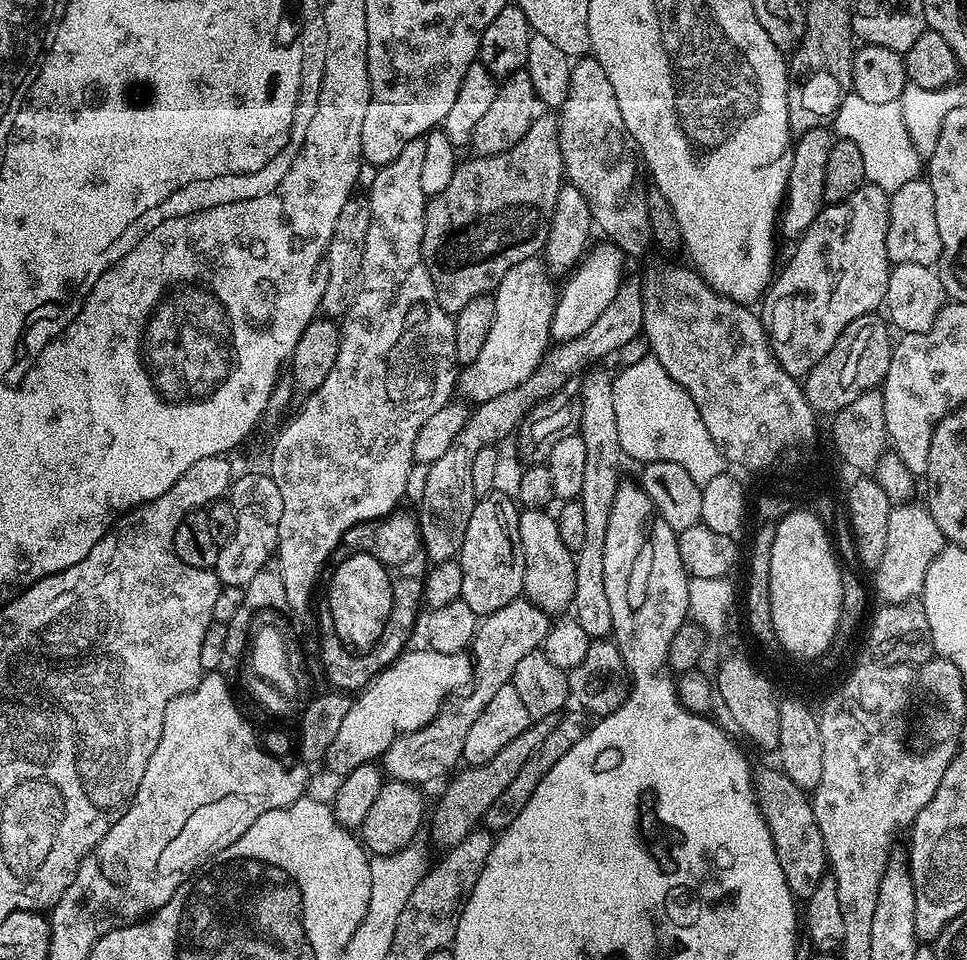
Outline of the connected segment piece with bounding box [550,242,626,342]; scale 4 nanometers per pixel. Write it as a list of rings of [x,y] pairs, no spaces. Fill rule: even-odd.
[[[603,243],[597,246],[596,253],[594,253],[594,248],[591,255],[576,264],[571,273],[572,280],[566,281],[564,292],[562,288],[557,295],[556,308],[552,312],[552,331],[550,333],[553,341],[573,340],[586,334],[590,330],[590,326],[594,326],[594,322],[598,322],[598,317],[606,311],[606,306],[610,306],[610,302],[614,302],[621,283],[625,279],[626,257],[615,244]]]

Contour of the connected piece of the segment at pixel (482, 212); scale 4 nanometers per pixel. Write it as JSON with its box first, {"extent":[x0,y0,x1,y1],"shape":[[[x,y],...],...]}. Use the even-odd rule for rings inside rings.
{"extent":[422,114,565,314],"shape":[[[540,114],[532,121],[530,130],[525,136],[517,142],[510,150],[506,150],[497,156],[477,156],[473,155],[472,160],[468,160],[459,165],[454,174],[454,178],[450,182],[450,186],[446,186],[446,190],[442,190],[442,194],[431,197],[427,201],[424,210],[424,233],[422,234],[422,254],[430,270],[430,278],[436,287],[436,301],[442,306],[442,310],[446,310],[449,314],[455,314],[462,310],[462,306],[466,306],[466,302],[470,302],[470,298],[475,296],[486,296],[495,293],[497,286],[502,282],[502,278],[506,274],[506,270],[510,270],[510,266],[518,266],[518,262],[522,262],[526,258],[543,253],[544,243],[550,234],[550,222],[554,218],[554,202],[558,202],[558,190],[560,185],[565,183],[564,163],[562,162],[562,150],[560,149],[560,122],[555,115]]]}

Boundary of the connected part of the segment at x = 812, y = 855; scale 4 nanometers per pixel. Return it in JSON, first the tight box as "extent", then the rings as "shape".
{"extent":[754,766,829,902],"shape":[[[776,766],[757,767],[754,783],[762,818],[766,826],[770,826],[770,838],[774,838],[774,850],[778,850],[778,862],[782,862],[782,874],[786,874],[793,896],[807,902],[814,890],[818,890],[818,882],[822,882],[829,871],[826,842],[822,838],[822,830],[818,830],[818,818],[814,818],[809,793],[794,786],[787,774]]]}

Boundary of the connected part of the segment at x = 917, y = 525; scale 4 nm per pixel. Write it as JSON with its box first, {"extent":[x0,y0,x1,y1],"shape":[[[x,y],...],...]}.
{"extent":[874,502,946,604],"shape":[[[900,502],[890,510],[886,551],[882,557],[882,566],[874,570],[876,592],[884,604],[901,604],[917,599],[923,593],[930,562],[934,562],[934,558],[946,546],[942,530],[938,530],[938,522],[934,522],[923,503],[916,503]]]}

